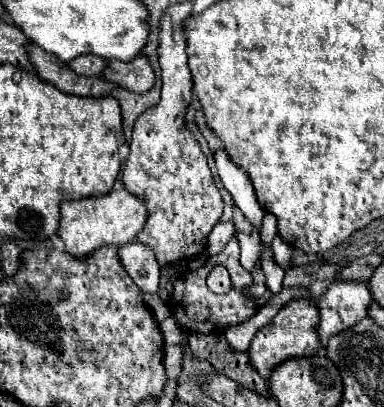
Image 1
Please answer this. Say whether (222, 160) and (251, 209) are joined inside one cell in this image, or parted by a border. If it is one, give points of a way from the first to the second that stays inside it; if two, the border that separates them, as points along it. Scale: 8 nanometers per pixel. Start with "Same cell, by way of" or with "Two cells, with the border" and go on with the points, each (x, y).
Same cell, by way of (240, 184)

